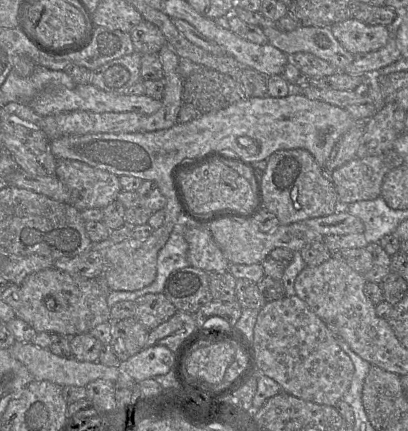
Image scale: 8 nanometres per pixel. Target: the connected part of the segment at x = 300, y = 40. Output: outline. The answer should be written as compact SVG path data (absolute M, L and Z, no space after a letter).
M270 22L270 25L262 29L269 44L289 57L298 52L308 52L329 62L338 71L344 71L355 58L339 43L328 26L300 25L293 31L284 32L277 28L276 22Z

